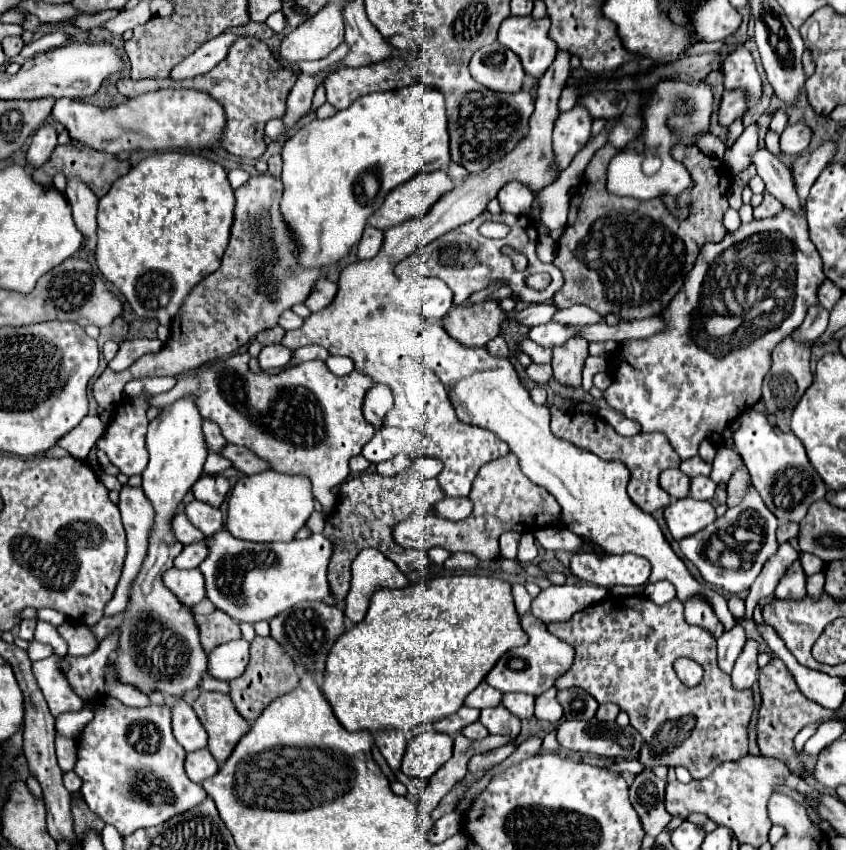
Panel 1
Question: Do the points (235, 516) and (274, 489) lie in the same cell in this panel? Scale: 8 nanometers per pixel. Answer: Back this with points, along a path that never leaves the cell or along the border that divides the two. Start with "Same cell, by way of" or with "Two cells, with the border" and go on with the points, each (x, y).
Same cell, by way of (256, 490)

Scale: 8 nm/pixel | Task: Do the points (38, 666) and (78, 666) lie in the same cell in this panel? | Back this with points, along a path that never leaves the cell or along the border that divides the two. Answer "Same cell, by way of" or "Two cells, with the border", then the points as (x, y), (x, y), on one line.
Two cells, with the border (61, 657), (59, 667), (67, 678), (69, 685), (72, 685), (71, 689), (83, 701), (88, 701), (89, 703)

